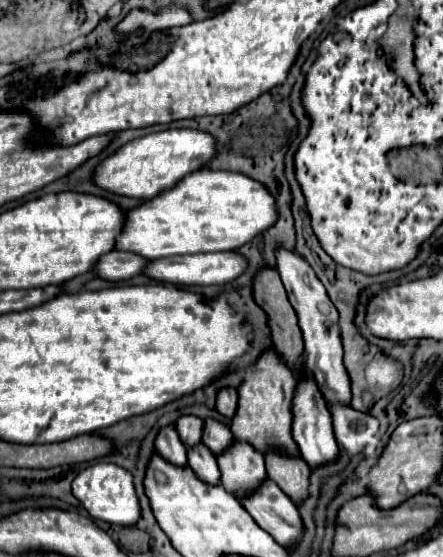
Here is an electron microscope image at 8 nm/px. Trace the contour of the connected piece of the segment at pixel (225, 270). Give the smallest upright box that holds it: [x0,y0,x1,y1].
[146,251,248,285]

